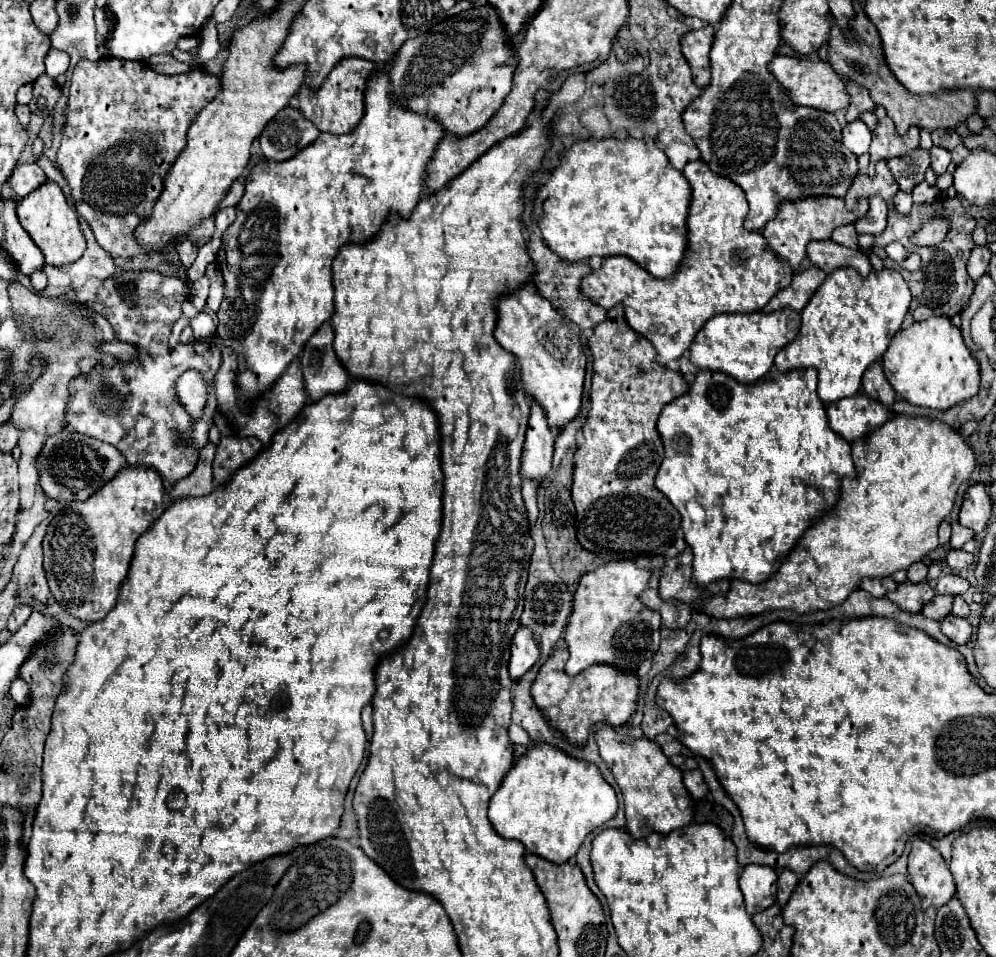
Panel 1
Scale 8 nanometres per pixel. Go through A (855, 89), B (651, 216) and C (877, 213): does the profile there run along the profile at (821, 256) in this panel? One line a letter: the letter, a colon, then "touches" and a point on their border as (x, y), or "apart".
A: apart
B: apart
C: apart

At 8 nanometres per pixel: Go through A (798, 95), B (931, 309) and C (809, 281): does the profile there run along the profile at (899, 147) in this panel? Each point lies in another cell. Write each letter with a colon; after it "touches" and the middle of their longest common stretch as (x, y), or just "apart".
A: apart
B: apart
C: apart

